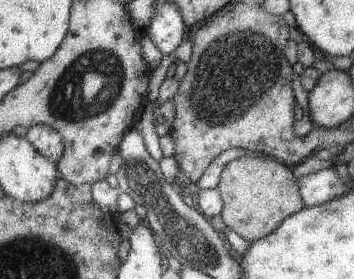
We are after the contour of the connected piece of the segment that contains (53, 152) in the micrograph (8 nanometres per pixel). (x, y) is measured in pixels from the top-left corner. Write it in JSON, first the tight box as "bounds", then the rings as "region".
{"bounds":[26,124,66,163],"region":[[[48,124],[30,126],[26,137],[41,154],[56,163],[65,153],[66,140],[54,126]]]}

